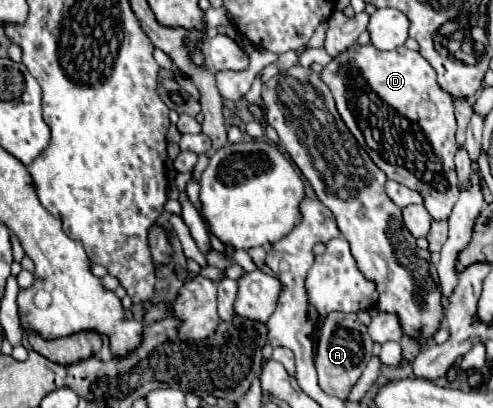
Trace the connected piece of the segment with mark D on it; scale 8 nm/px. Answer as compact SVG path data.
M371 43L351 45L347 51L339 53L329 65L323 67L321 79L331 89L337 111L345 121L347 129L367 151L373 163L387 175L387 179L399 181L401 185L419 191L429 215L433 219L447 219L459 195L453 163L453 155L457 151L453 99L445 89L439 89L437 75L433 67L421 57L421 53L407 47L379 51Z

